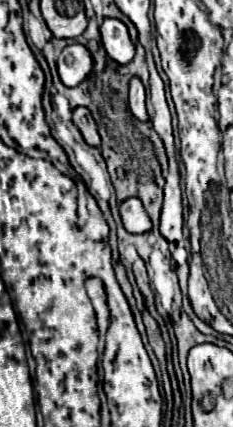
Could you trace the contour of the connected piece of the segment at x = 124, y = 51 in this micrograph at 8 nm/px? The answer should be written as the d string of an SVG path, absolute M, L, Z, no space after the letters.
M105 19L101 25L101 39L107 55L119 63L125 65L135 57L135 45L129 39L127 27L119 19Z

